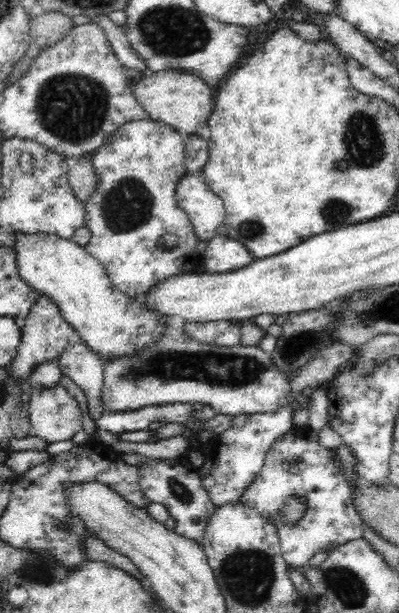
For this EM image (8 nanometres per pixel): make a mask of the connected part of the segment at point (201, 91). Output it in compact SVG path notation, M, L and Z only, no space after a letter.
M177 69L144 71L134 91L134 96L147 111L149 119L171 126L183 136L196 134L201 126L207 125L213 108L213 94L214 90L207 82L203 82L203 78Z

